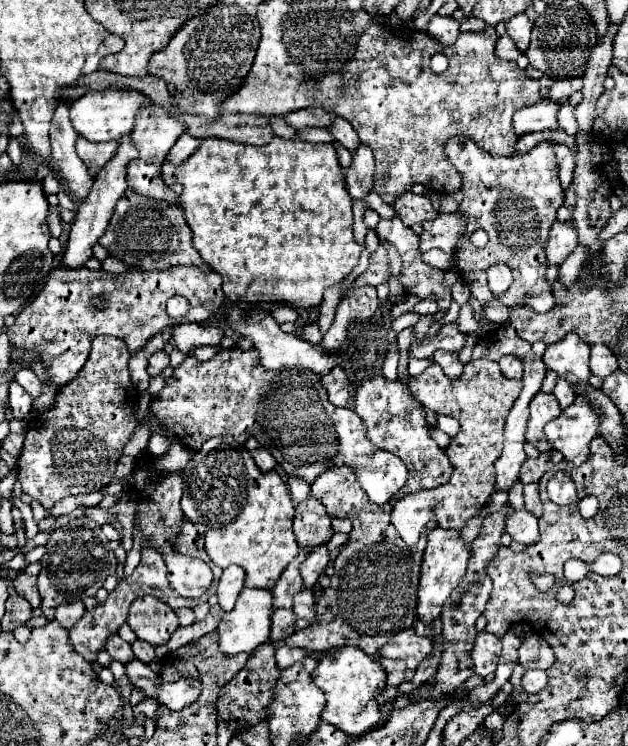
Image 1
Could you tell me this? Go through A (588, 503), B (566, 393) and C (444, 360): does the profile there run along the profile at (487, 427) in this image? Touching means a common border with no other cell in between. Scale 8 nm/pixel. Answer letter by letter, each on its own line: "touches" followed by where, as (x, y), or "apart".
A: apart
B: apart
C: touches (447, 374)

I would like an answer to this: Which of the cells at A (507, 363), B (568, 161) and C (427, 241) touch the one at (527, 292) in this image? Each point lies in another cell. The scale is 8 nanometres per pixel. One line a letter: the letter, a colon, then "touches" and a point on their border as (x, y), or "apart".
A: apart
B: touches (558, 167)
C: touches (464, 229)

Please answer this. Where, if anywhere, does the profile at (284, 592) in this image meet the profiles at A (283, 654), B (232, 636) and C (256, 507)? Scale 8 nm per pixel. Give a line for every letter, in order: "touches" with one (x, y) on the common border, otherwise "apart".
A: apart
B: touches (273, 599)
C: touches (285, 568)

